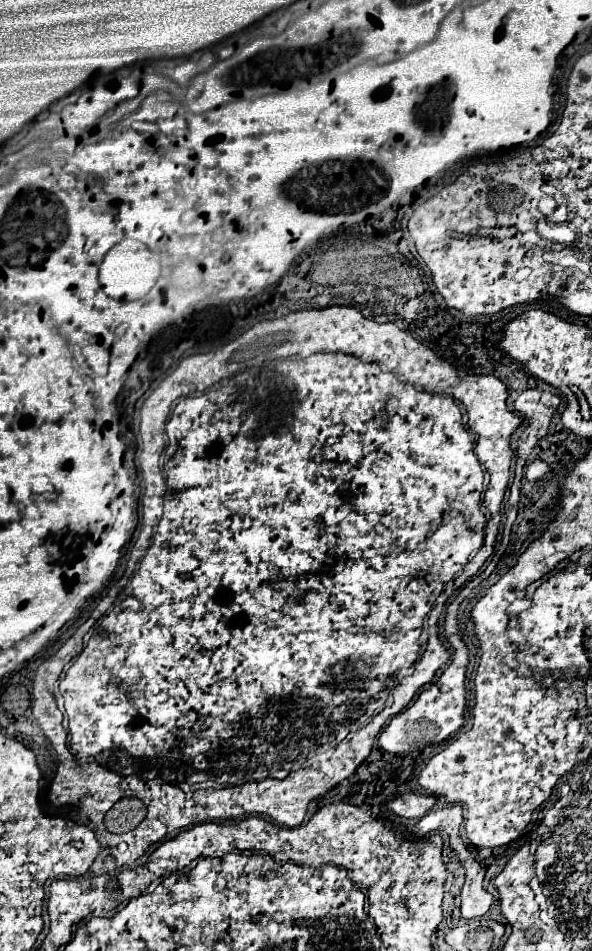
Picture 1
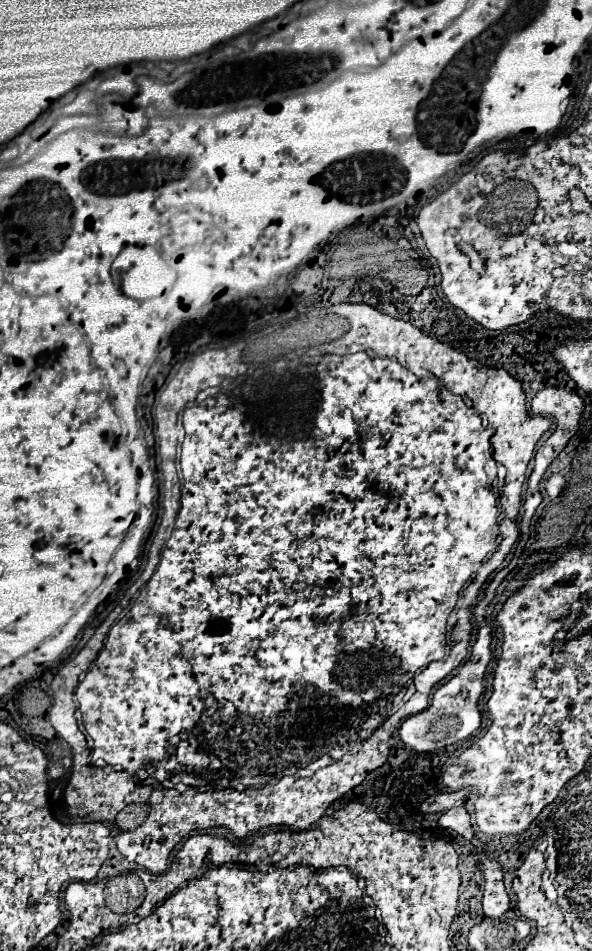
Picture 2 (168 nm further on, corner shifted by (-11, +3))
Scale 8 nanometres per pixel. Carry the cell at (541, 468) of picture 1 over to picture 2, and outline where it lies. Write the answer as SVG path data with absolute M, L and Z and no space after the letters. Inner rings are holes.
M552 474L548 480L546 480L546 492L550 498L556 498L564 488L564 478L560 474Z

